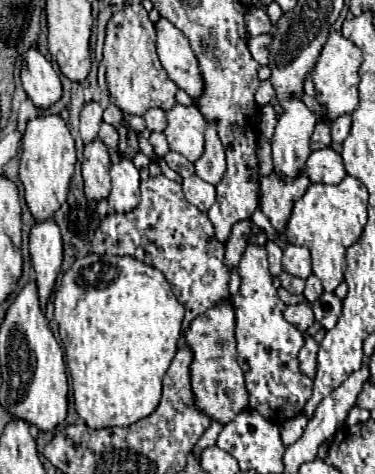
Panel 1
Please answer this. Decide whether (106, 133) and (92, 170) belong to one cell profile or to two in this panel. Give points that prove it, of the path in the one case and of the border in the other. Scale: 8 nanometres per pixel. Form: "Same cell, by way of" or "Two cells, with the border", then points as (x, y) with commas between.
Two cells, with the border (97, 137), (99, 138), (99, 140), (102, 140), (107, 145), (107, 148), (110, 152), (110, 159), (113, 162)

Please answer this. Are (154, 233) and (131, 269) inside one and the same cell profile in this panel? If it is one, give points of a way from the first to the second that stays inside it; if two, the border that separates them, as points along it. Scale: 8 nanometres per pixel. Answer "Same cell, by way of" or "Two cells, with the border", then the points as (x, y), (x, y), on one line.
Two cells, with the border (102, 251), (111, 256), (132, 256), (162, 272), (163, 276), (169, 281), (175, 298), (177, 298), (179, 304), (185, 307), (182, 331)

